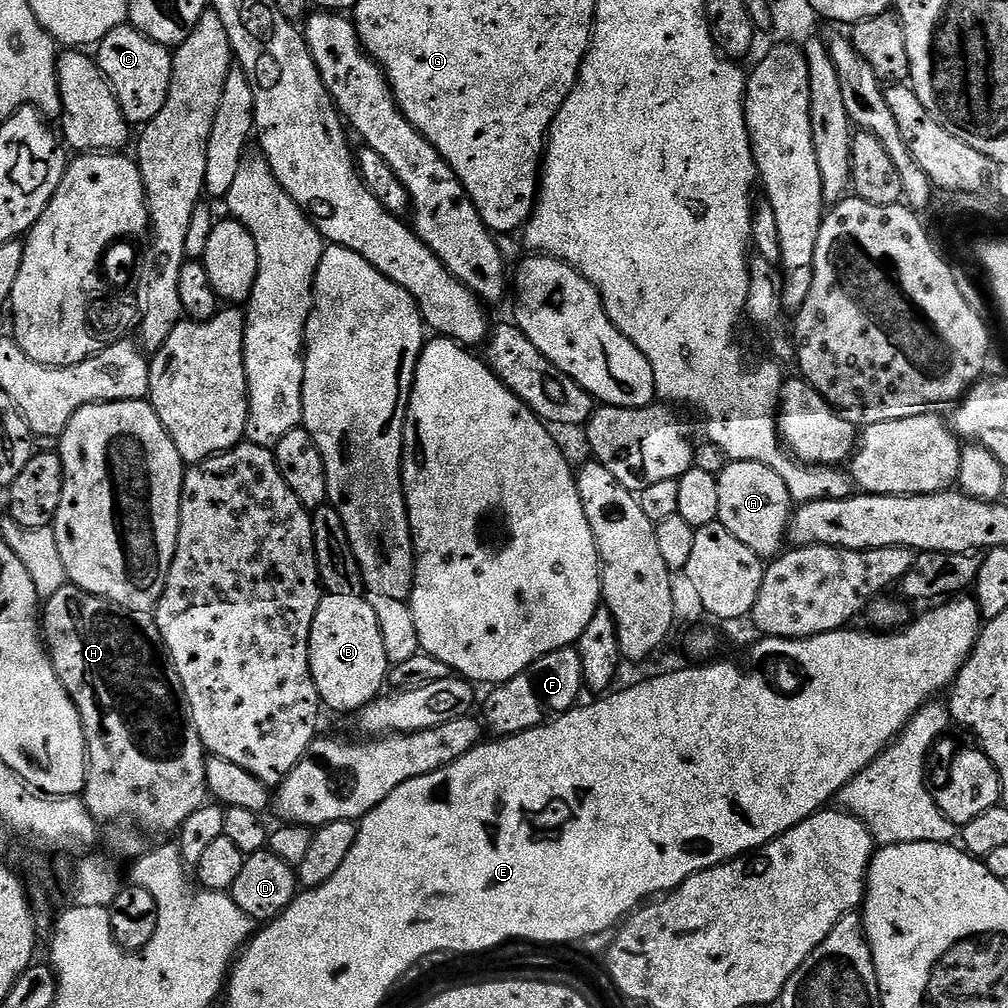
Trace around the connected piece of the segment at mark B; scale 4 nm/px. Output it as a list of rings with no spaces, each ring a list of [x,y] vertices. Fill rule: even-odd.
[[[332,590],[327,594],[321,595],[320,605],[314,614],[314,626],[310,630],[310,646],[308,647],[308,657],[310,658],[310,670],[314,678],[314,686],[318,686],[318,694],[320,695],[321,705],[325,709],[328,708],[332,712],[353,712],[359,713],[373,700],[377,699],[385,691],[386,681],[388,678],[389,662],[386,658],[386,646],[382,646],[382,630],[378,626],[378,614],[374,614],[374,606],[370,606],[370,602],[363,596],[356,596],[355,591],[352,590]]]

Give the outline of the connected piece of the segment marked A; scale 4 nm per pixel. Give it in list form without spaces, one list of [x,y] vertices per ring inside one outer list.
[[[728,460],[718,473],[718,522],[754,550],[762,558],[775,558],[780,555],[788,535],[788,519],[792,517],[794,501],[786,482],[770,466],[761,460]]]

